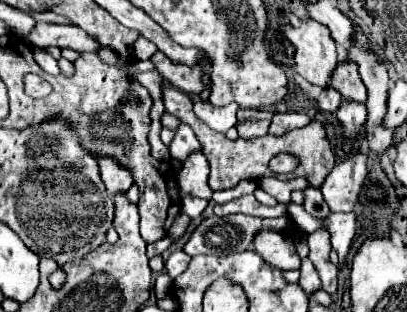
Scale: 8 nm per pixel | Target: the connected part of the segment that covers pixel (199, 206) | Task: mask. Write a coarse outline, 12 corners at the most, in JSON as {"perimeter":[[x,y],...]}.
{"perimeter":[[185,195],[181,211],[199,217],[207,203],[199,197]]}

